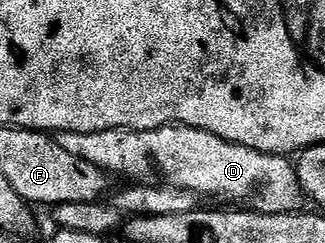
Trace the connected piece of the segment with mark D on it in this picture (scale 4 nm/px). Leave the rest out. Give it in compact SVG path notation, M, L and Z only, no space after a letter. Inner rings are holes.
M170 126L168 128L150 128L148 132L131 132L124 128L112 128L106 132L58 132L55 136L59 146L67 150L67 154L75 154L80 160L91 162L105 172L121 176L130 176L133 182L142 178L160 178L166 184L174 184L176 188L191 190L198 197L222 196L225 200L243 200L253 196L261 188L260 207L267 212L295 212L302 207L303 193L297 180L297 169L289 156L272 156L259 150L251 150L247 146L239 146L227 142L210 132L198 128Z

